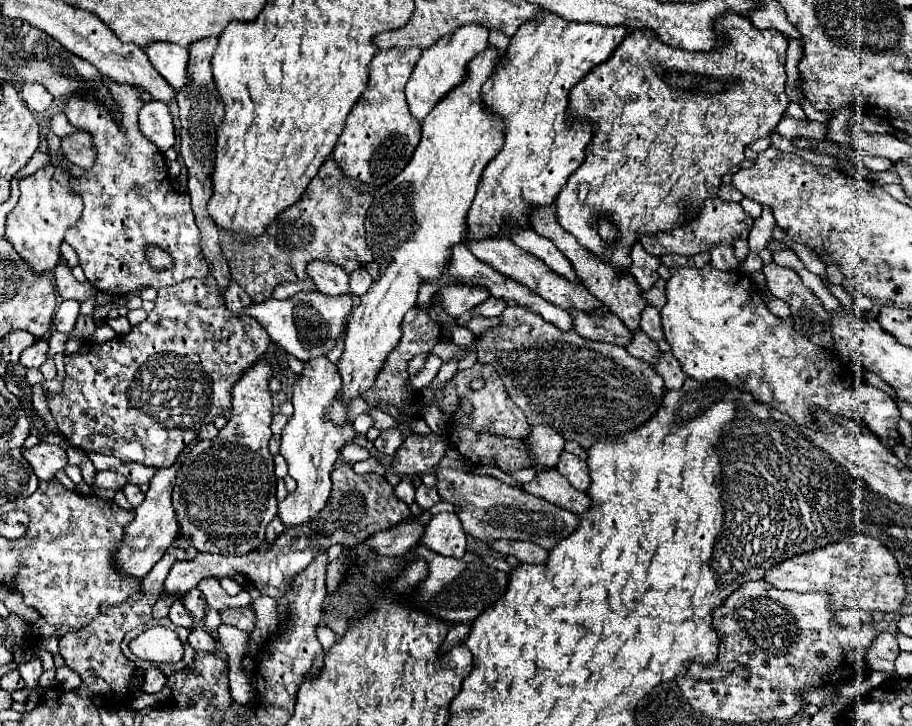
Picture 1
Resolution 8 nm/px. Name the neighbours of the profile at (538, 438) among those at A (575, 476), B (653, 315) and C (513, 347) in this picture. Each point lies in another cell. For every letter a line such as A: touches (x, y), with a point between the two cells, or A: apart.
A: touches (559, 459)
B: apart
C: touches (552, 429)

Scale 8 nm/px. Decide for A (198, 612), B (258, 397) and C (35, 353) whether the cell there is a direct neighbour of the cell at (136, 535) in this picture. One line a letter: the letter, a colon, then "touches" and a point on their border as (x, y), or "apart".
A: apart
B: touches (172, 502)
C: apart

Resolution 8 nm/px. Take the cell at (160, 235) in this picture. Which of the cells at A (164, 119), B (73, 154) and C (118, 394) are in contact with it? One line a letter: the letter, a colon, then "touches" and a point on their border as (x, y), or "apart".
A: touches (144, 134)
B: touches (92, 145)
C: touches (185, 279)

